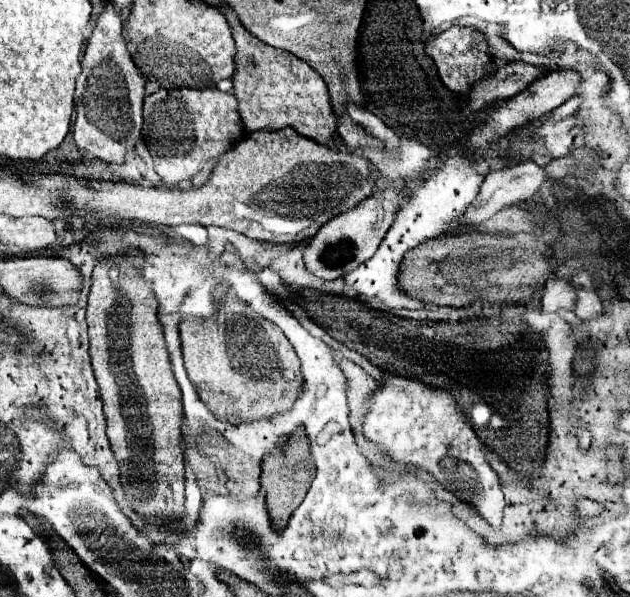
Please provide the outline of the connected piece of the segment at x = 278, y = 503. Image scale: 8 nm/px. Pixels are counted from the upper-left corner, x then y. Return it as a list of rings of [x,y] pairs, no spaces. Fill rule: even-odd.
[[[297,429],[295,435],[291,435],[279,449],[275,449],[273,455],[267,455],[267,459],[263,463],[261,489],[263,489],[267,511],[269,511],[269,517],[271,517],[271,523],[273,523],[275,531],[285,527],[291,513],[303,501],[313,477],[315,477],[315,465],[311,461],[311,451],[309,451],[309,445],[307,445],[307,437],[303,437],[303,429]]]

